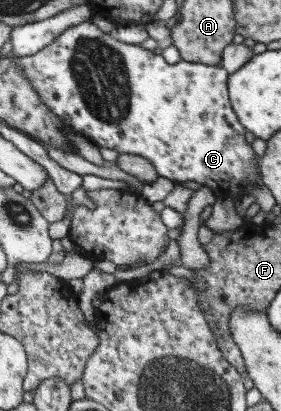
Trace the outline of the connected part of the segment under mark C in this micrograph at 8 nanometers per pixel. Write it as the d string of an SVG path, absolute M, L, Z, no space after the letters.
M91 20L76 24L63 31L51 44L43 50L31 56L19 57L16 66L22 68L22 72L33 85L34 91L38 92L40 101L55 116L61 119L61 123L69 130L81 133L86 139L99 147L116 150L120 154L134 154L149 160L150 164L156 168L160 177L168 178L174 182L184 183L187 180L198 182L215 192L217 198L239 198L246 194L253 194L256 189L254 178L260 178L260 168L258 167L258 156L253 151L253 147L245 140L246 128L237 120L233 112L228 93L228 72L220 65L209 66L193 61L179 61L176 64L169 64L163 59L159 51L152 51L136 44L127 44L110 33L101 31Z

